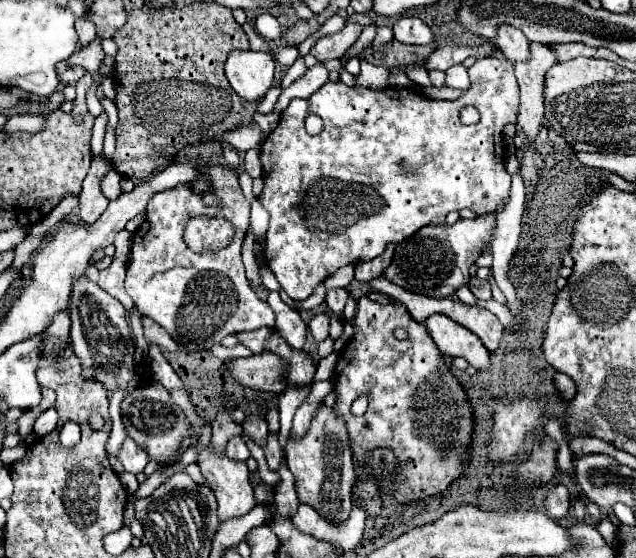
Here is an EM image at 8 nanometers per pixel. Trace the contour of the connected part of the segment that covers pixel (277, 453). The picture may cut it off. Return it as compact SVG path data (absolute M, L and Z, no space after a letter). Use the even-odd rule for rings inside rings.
M269 432L269 438L267 438L267 444L263 446L263 450L265 450L265 458L267 458L267 464L269 464L269 470L277 472L281 468L281 464L285 464L285 458L281 454L279 438L277 438L275 432Z

